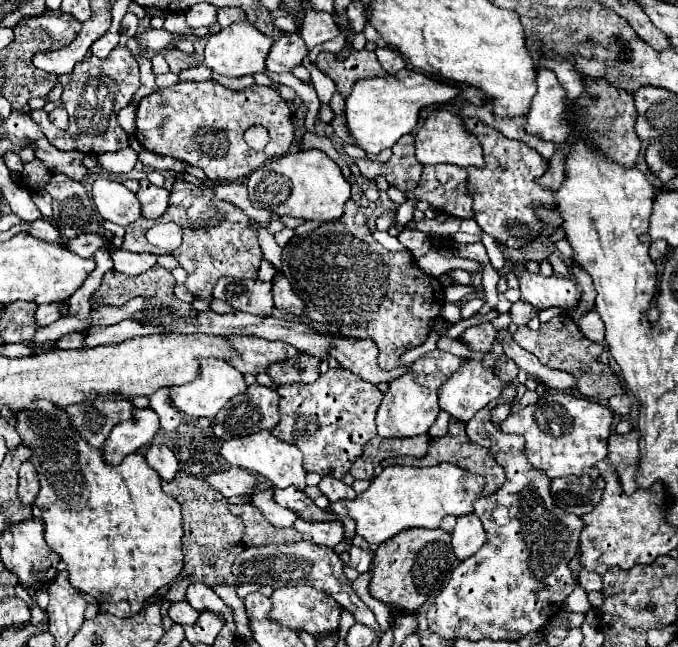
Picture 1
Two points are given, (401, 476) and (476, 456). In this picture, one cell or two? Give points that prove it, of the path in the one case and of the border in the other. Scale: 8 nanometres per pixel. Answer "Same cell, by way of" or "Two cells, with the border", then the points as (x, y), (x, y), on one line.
Two cells, with the border (384, 468), (394, 465), (429, 467), (442, 463), (451, 463), (470, 471), (470, 473), (482, 475), (486, 480), (483, 494)

